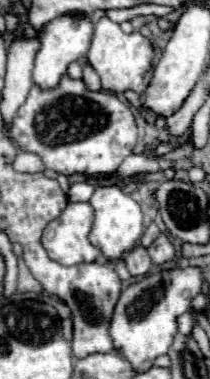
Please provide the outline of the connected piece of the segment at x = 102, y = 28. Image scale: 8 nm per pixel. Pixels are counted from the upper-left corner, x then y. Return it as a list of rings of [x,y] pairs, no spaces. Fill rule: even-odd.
[[[105,16],[95,26],[95,36],[93,36],[91,48],[87,52],[87,62],[99,74],[103,90],[109,90],[115,94],[125,92],[125,90],[133,90],[137,94],[143,94],[145,92],[143,74],[145,74],[145,70],[149,70],[151,54],[153,54],[153,48],[145,36],[141,36],[139,32],[125,34],[117,22],[111,22]]]

